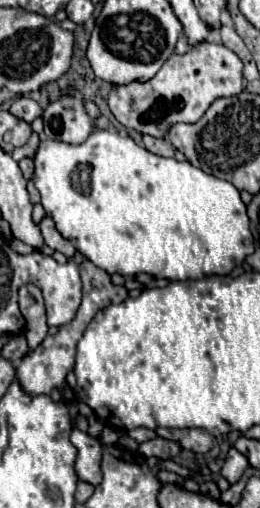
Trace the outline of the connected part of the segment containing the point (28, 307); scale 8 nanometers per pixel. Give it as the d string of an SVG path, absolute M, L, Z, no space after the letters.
M28 284L20 288L20 312L26 318L26 330L30 330L30 340L28 340L28 354L44 340L48 332L46 324L46 310L44 310L44 300L42 292L38 286Z

